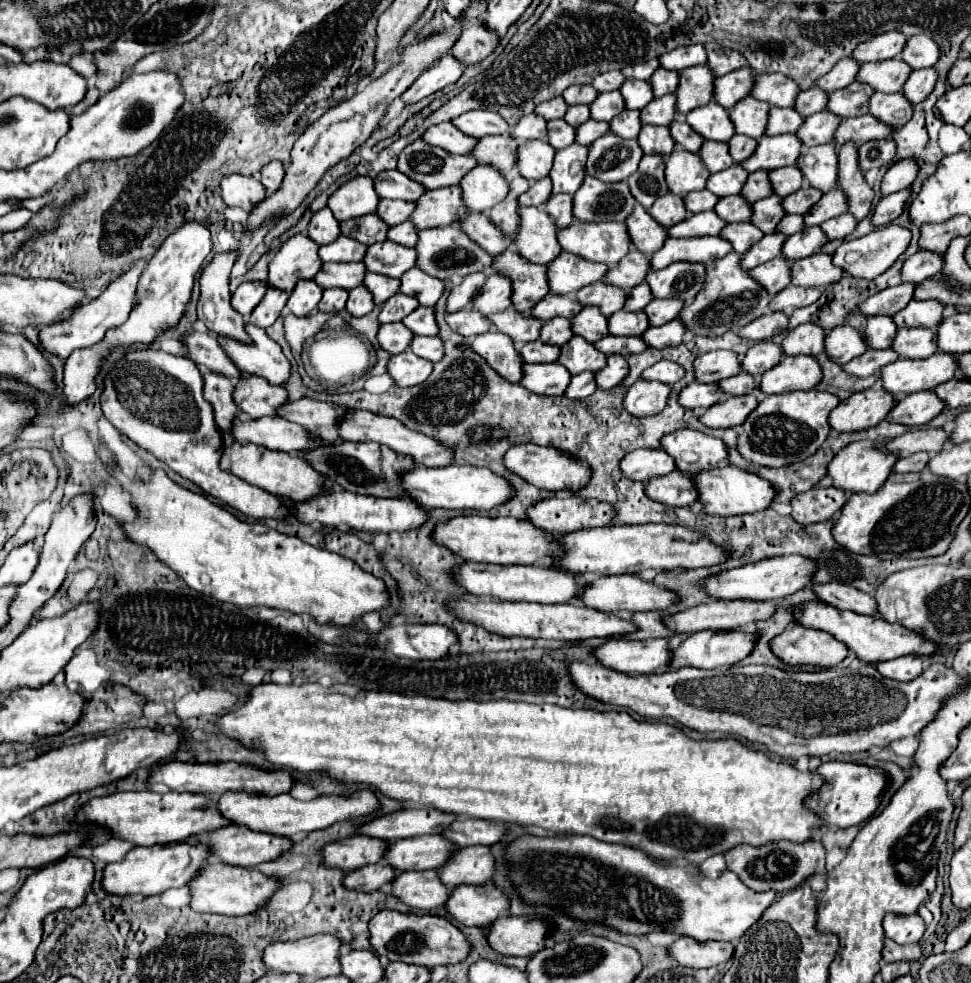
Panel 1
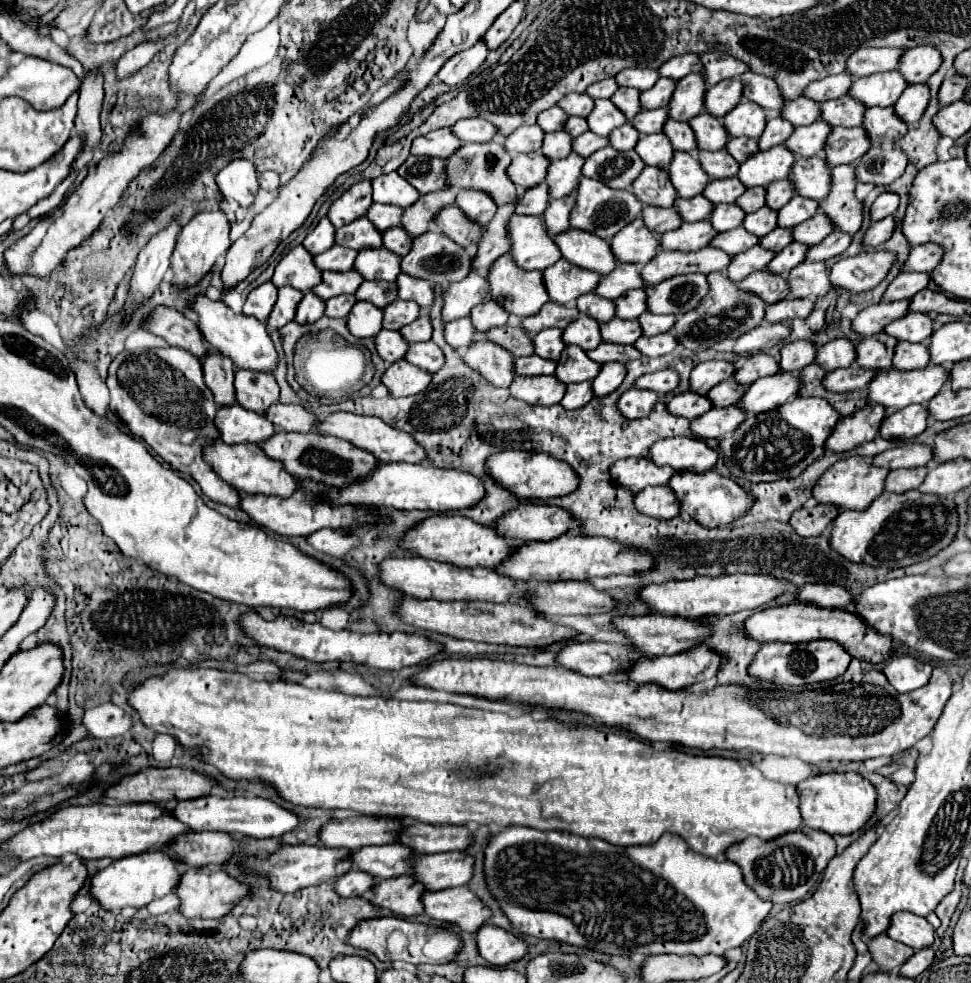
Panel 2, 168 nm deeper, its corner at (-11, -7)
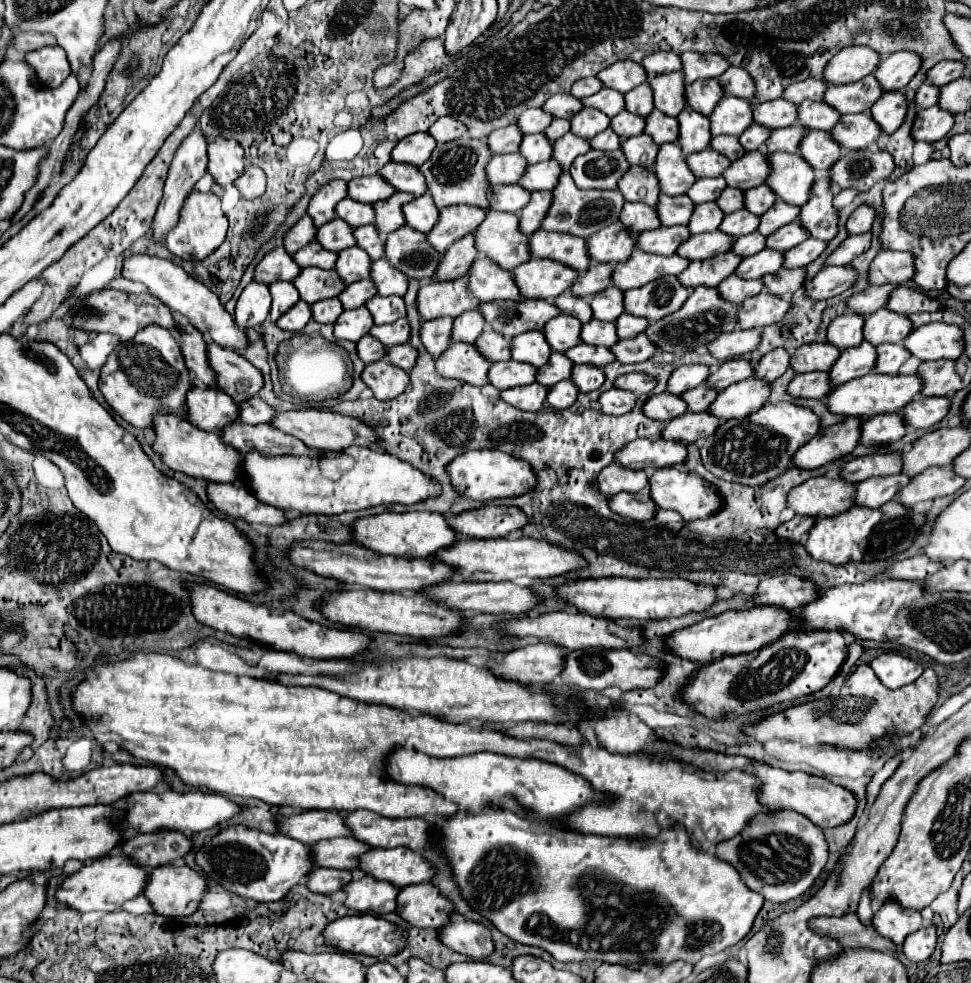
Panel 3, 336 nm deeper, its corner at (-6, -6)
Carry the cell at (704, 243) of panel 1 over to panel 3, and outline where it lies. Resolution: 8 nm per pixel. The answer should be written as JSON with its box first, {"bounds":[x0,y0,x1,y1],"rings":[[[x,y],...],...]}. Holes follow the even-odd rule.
{"bounds":[614,249,688,291],"rings":[[[636,249],[632,251],[630,259],[614,265],[614,287],[618,287],[620,291],[642,287],[654,279],[678,275],[686,269],[686,265],[688,261],[680,259],[678,255],[662,257]]]}

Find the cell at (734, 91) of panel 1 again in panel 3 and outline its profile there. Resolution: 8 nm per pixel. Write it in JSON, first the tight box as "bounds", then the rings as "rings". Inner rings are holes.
{"bounds":[686,79,724,115],"rings":[[[704,79],[686,85],[686,105],[702,115],[710,115],[722,97],[724,91],[718,85],[718,79]]]}

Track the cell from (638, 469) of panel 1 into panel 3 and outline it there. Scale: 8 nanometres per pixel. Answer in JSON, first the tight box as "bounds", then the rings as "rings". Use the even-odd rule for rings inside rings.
{"bounds":[598,463,648,497],"rings":[[[610,463],[598,473],[598,491],[606,497],[620,491],[638,493],[646,485],[648,485],[646,471],[630,471],[620,467],[618,463]]]}

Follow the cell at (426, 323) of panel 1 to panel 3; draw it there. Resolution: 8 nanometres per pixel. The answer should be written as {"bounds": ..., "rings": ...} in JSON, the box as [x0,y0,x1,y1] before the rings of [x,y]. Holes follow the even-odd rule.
{"bounds":[368,317,410,347],"rings":[[[402,317],[402,319],[394,321],[394,323],[388,323],[388,325],[374,325],[368,333],[372,337],[376,337],[380,343],[384,343],[386,347],[392,347],[392,345],[408,343],[410,327],[408,327],[408,319]]]}

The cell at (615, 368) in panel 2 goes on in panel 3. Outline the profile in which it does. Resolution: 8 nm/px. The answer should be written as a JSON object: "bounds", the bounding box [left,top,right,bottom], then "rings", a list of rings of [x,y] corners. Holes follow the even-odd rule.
{"bounds":[572,365,604,393],"rings":[[[574,365],[572,371],[572,381],[582,393],[596,391],[604,383],[604,371],[600,367],[590,367],[590,365]]]}

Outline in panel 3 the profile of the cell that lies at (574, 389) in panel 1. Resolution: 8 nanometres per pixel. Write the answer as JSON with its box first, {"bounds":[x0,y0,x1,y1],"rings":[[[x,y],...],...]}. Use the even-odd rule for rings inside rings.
{"bounds":[546,381,578,409],"rings":[[[562,381],[562,383],[556,383],[554,387],[548,389],[548,395],[546,395],[546,403],[554,409],[566,409],[574,403],[578,395],[578,389],[574,387],[574,383],[570,381]]]}

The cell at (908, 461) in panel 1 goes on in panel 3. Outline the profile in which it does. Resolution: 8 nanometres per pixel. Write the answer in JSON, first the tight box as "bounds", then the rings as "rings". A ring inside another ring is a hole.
{"bounds":[856,473,910,509],"rings":[[[898,473],[898,475],[890,475],[890,477],[870,477],[862,483],[856,485],[856,505],[860,507],[868,507],[868,509],[878,509],[884,503],[888,503],[890,499],[894,499],[894,495],[906,487],[910,483],[910,477]]]}

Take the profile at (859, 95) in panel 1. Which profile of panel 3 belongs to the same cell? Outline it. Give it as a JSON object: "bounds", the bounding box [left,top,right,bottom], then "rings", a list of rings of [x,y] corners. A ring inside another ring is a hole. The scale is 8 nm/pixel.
{"bounds":[798,101,840,131],"rings":[[[806,101],[798,105],[798,123],[804,129],[818,129],[818,131],[830,131],[840,119],[840,113],[834,111],[834,107],[826,103],[814,103]]]}

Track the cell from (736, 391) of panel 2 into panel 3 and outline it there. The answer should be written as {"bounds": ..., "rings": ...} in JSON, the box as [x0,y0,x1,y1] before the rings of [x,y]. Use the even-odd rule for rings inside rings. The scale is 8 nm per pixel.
{"bounds":[680,383,718,411],"rings":[[[700,383],[698,387],[686,391],[686,393],[680,395],[680,397],[686,401],[688,411],[706,411],[708,405],[714,401],[716,395],[718,395],[718,391],[714,391],[714,389],[706,387],[704,383]]]}

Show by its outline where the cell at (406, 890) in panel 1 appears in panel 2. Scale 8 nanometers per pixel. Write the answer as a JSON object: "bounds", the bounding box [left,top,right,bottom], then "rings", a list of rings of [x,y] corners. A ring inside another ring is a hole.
{"bounds":[371,874,423,916],"rings":[[[405,874],[405,876],[397,876],[397,878],[389,878],[383,882],[377,882],[373,886],[373,898],[371,902],[393,910],[395,914],[403,914],[403,916],[419,916],[423,914],[423,884],[419,884],[419,880],[415,880],[415,876]]]}

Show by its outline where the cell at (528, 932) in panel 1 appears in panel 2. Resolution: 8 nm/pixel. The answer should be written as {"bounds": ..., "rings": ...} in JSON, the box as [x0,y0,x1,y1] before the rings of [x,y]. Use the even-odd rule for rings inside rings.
{"bounds":[477,924,529,966],"rings":[[[485,924],[479,928],[477,948],[479,948],[479,954],[495,966],[507,966],[529,954],[525,950],[525,940],[517,938],[515,934],[495,924]]]}

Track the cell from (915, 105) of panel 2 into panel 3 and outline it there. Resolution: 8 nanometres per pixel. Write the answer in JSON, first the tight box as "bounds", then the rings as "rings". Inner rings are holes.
{"bounds":[870,91,906,133],"rings":[[[902,91],[884,93],[874,107],[870,107],[870,115],[880,125],[882,133],[894,133],[906,117],[906,99]]]}

